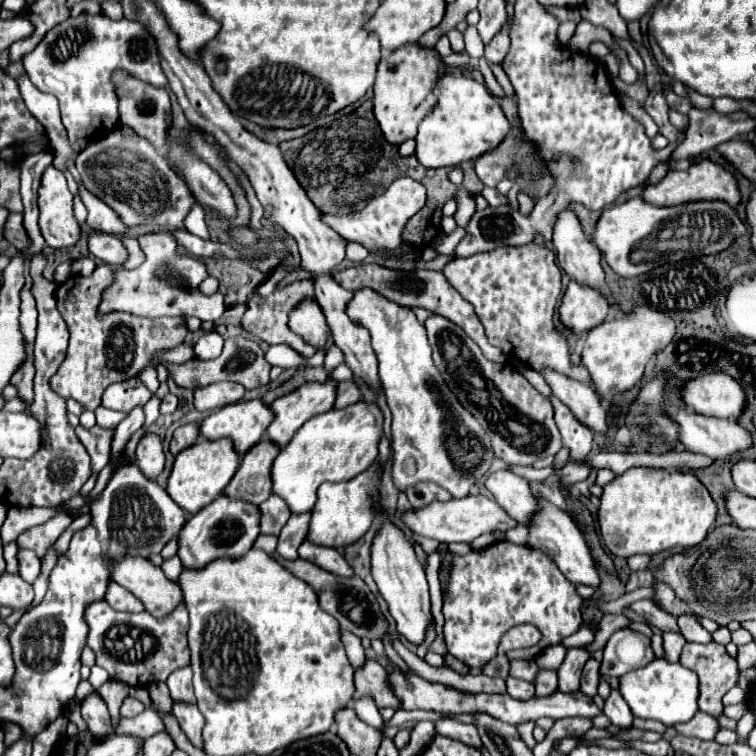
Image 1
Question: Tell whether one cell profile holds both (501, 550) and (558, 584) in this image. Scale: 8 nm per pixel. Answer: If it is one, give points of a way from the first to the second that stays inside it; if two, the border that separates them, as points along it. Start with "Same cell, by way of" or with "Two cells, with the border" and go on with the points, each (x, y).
Same cell, by way of (504, 545), (542, 567)

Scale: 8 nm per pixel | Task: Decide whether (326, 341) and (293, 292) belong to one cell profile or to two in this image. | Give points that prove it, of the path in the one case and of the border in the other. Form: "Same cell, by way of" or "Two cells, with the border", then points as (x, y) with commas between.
Two cells, with the border (315, 300), (303, 300), (302, 303), (298, 305), (298, 307), (292, 309), (292, 311), (289, 312), (289, 321)

